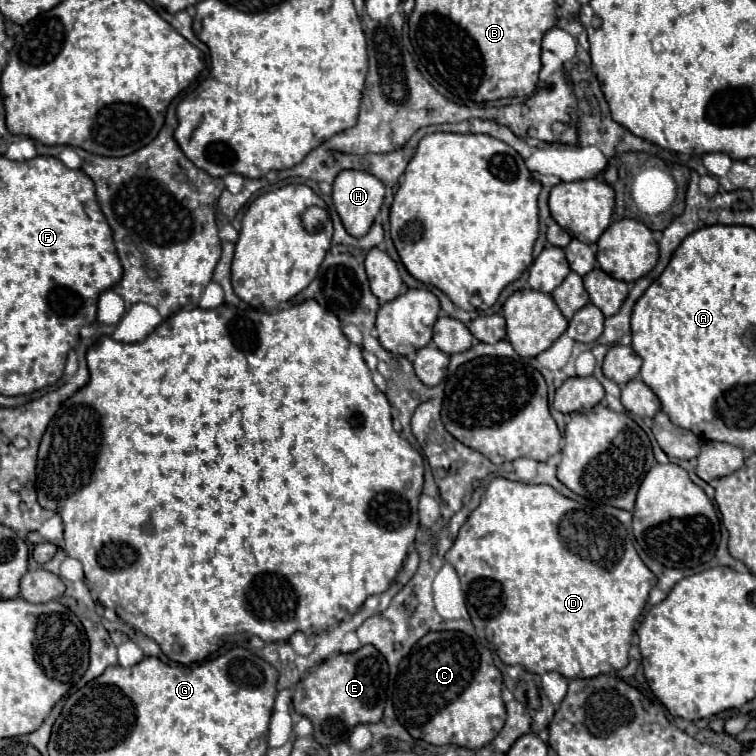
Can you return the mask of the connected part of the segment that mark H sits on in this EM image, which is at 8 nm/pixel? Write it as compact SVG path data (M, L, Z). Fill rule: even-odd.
M341 171L333 183L335 209L353 237L363 237L385 199L385 185L365 171Z

